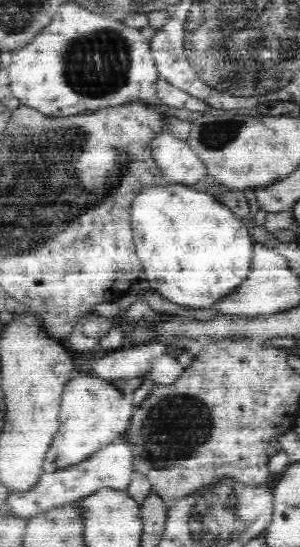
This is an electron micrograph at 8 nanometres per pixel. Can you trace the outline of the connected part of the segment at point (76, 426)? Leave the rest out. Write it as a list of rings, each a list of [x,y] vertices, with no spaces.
[[[82,374],[65,383],[60,397],[59,428],[42,462],[42,470],[47,472],[77,464],[115,442],[129,426],[134,412],[133,393],[123,394],[109,381]]]

